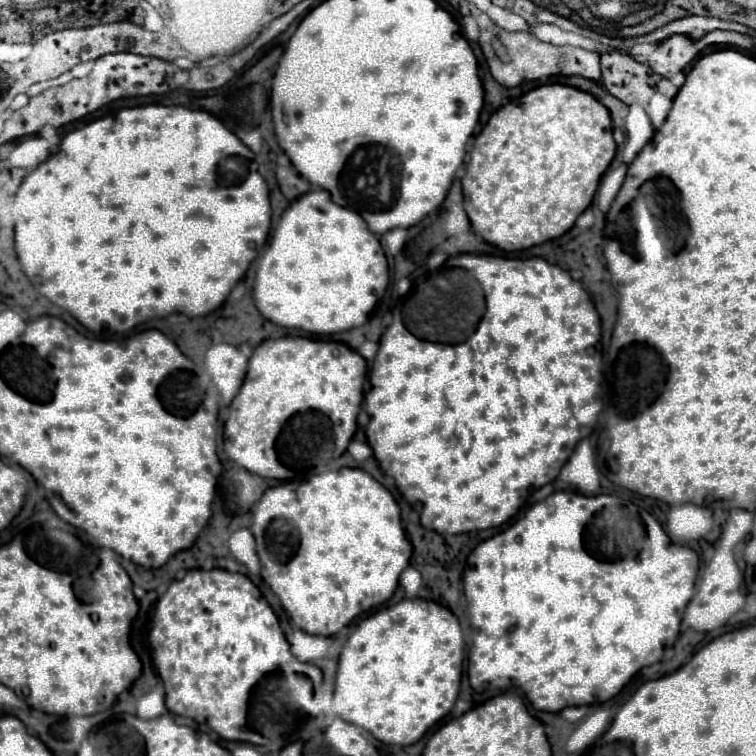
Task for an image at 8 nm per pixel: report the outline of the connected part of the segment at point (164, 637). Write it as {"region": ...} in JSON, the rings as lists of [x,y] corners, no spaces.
{"region":[[[192,569],[192,571],[186,573],[184,579],[174,581],[168,587],[168,591],[158,599],[158,607],[156,607],[156,615],[154,615],[154,627],[150,631],[150,645],[152,645],[152,651],[154,651],[154,665],[158,667],[158,675],[162,677],[164,687],[166,687],[166,707],[168,707],[168,711],[172,711],[176,715],[182,715],[182,717],[190,717],[190,719],[194,719],[198,723],[206,721],[206,723],[210,723],[210,729],[214,729],[222,739],[230,739],[230,741],[238,741],[240,735],[242,735],[242,727],[246,725],[248,697],[250,697],[250,691],[254,689],[254,685],[266,673],[278,669],[280,663],[288,663],[292,659],[292,653],[288,649],[288,643],[286,643],[284,633],[280,629],[280,623],[278,623],[278,617],[272,611],[272,607],[268,605],[268,601],[264,597],[260,597],[258,587],[246,575],[230,573],[230,571],[224,571],[224,569],[210,569],[210,571]]]}

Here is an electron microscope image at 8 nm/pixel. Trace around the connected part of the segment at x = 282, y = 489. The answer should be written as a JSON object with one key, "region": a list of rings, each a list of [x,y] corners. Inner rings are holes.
{"region":[[[344,467],[324,475],[312,475],[306,481],[270,487],[256,507],[250,529],[256,537],[262,579],[280,597],[294,625],[310,635],[334,635],[358,615],[358,605],[362,613],[388,601],[412,555],[394,495],[358,468]]]}

